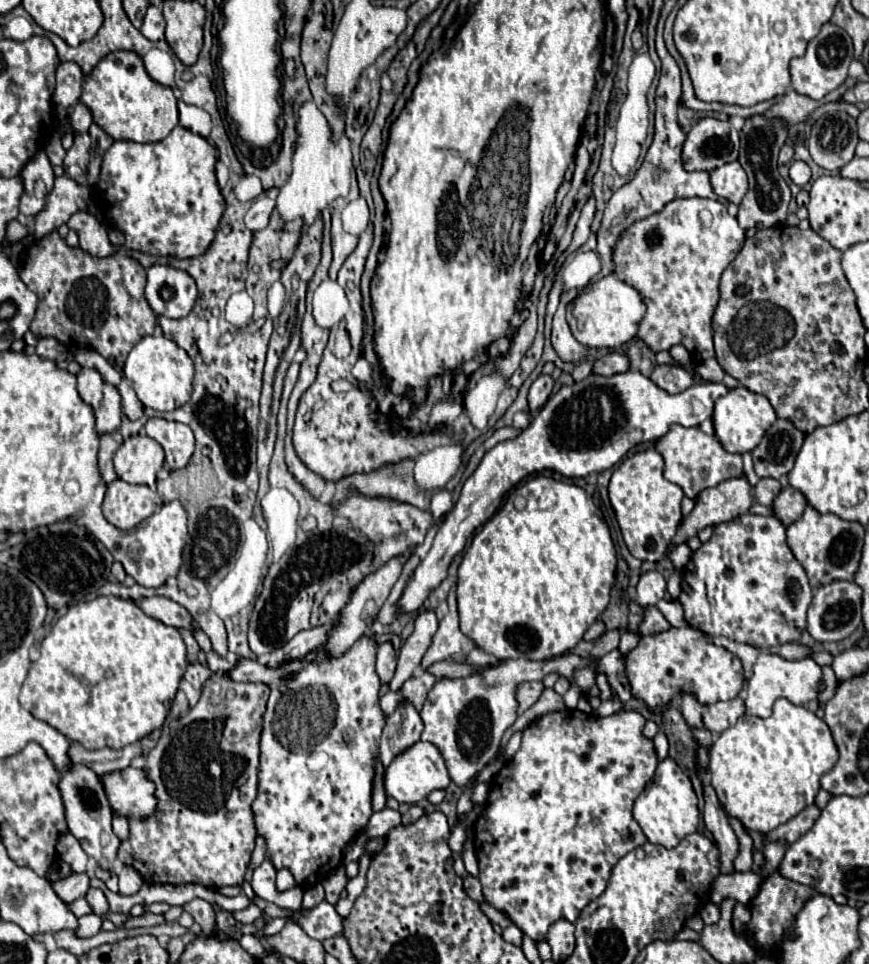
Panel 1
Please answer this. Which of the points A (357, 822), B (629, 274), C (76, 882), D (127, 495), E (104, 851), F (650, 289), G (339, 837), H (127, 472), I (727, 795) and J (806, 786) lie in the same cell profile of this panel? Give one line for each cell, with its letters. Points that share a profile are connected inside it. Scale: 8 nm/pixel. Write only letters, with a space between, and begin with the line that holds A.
A G
B F
C
D
E
H
I J

